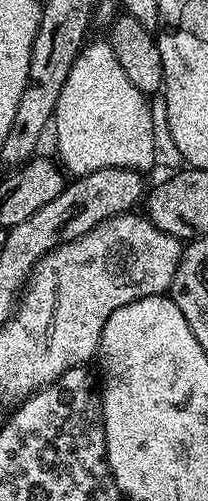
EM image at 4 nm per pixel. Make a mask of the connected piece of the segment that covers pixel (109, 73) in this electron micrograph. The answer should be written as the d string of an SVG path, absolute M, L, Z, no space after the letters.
M109 39L93 40L78 53L64 90L60 90L54 111L56 128L58 124L57 159L74 178L105 168L153 169L151 101L147 93L128 82L128 74L120 67Z

